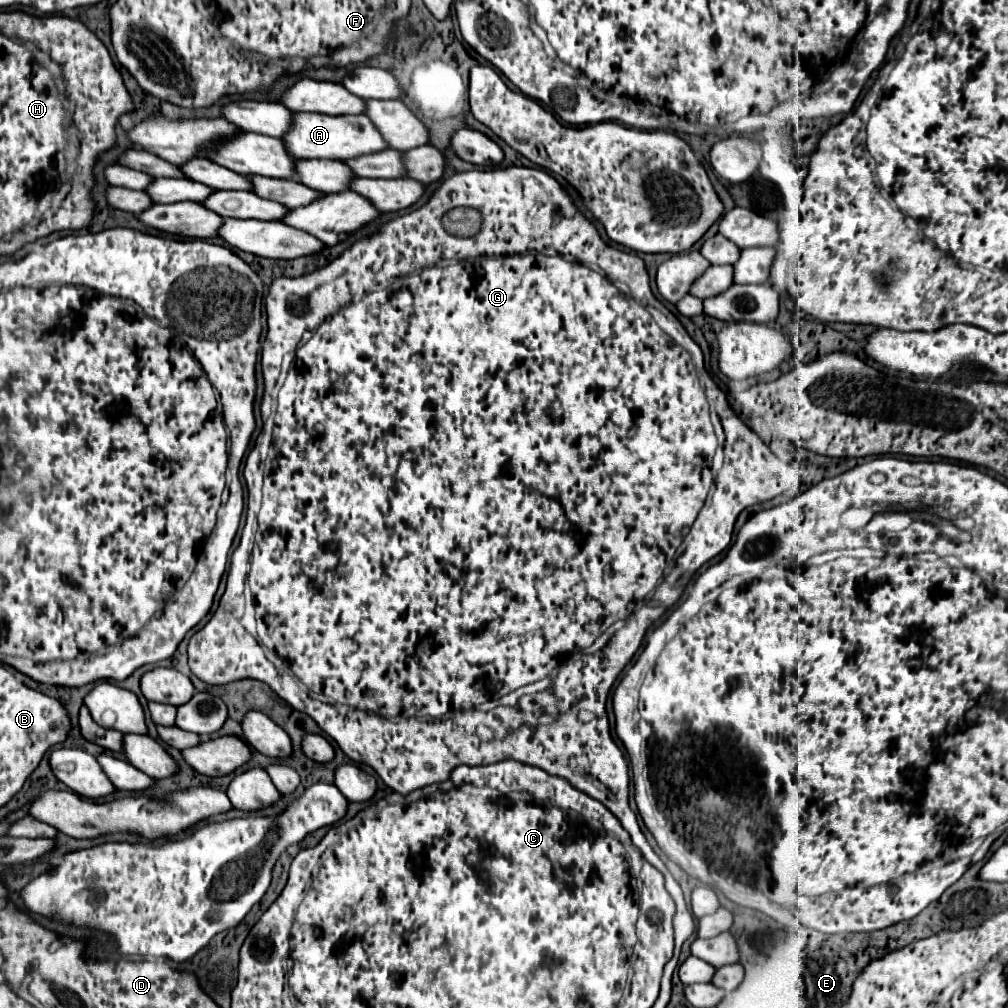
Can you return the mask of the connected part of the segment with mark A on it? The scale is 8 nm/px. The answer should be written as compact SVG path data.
M294 113L290 133L284 135L286 149L296 159L334 159L348 161L356 155L370 155L388 149L388 143L380 139L380 131L372 127L366 115L320 115L320 113Z

